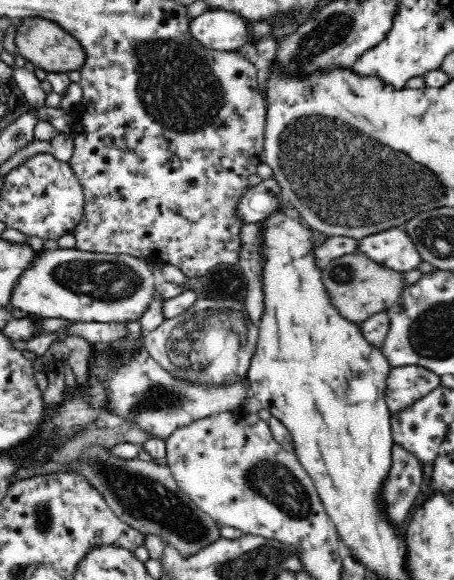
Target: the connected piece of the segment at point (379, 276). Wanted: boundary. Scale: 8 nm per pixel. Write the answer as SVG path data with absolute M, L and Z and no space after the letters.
M359 251L333 259L321 270L321 274L323 286L327 290L333 308L347 321L353 323L360 323L369 319L371 315L389 311L399 301L399 297L407 287L403 284L405 273L387 269Z

